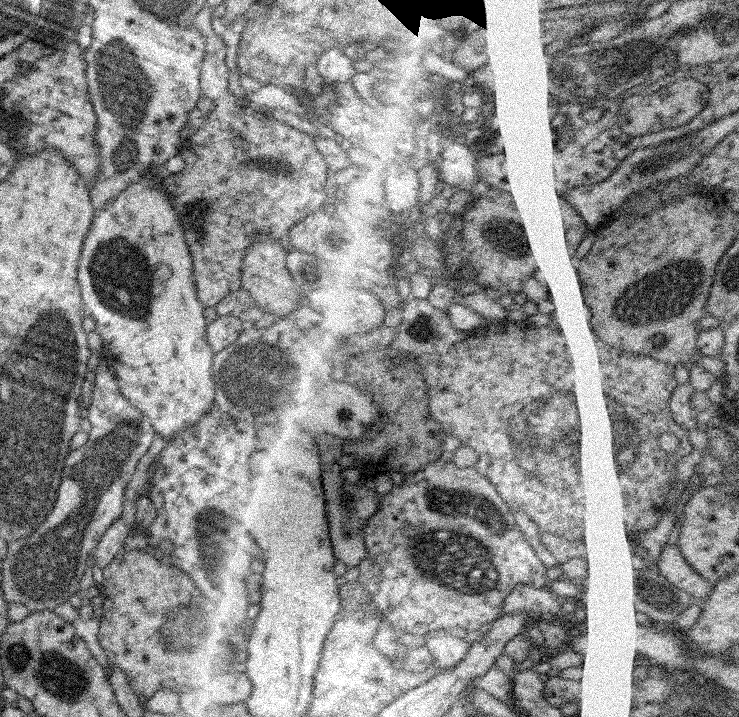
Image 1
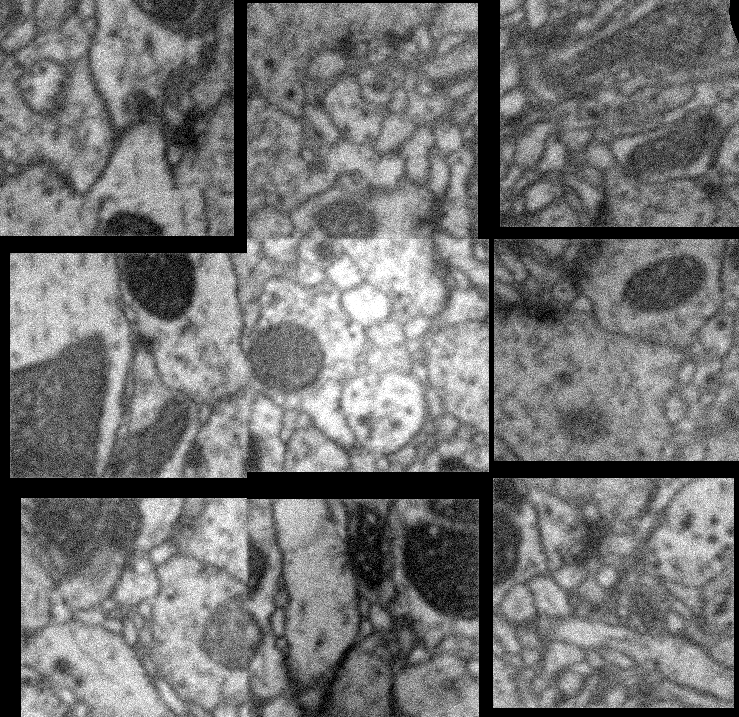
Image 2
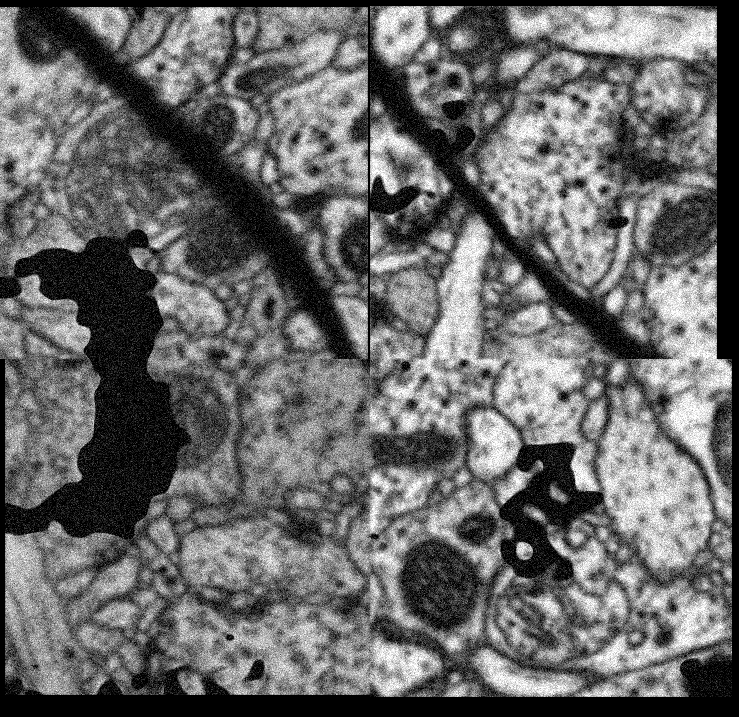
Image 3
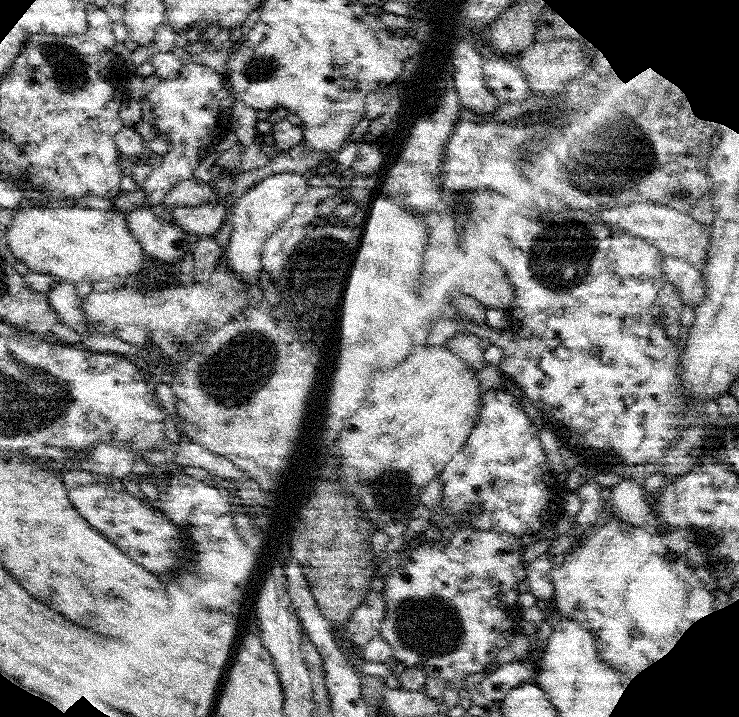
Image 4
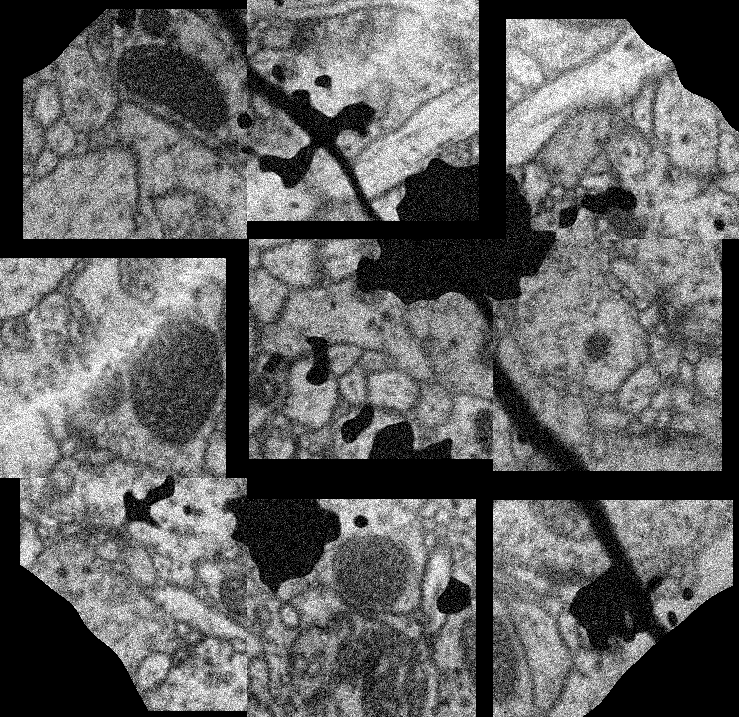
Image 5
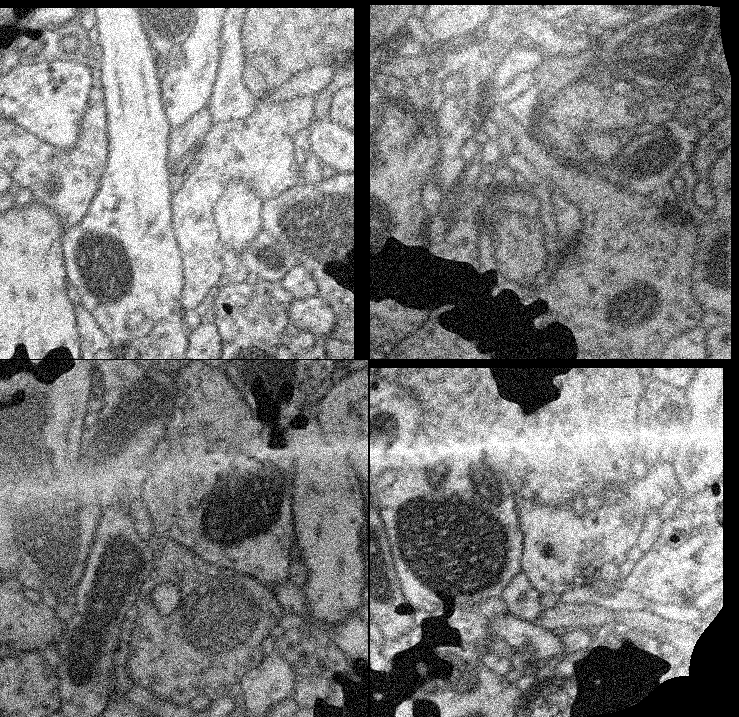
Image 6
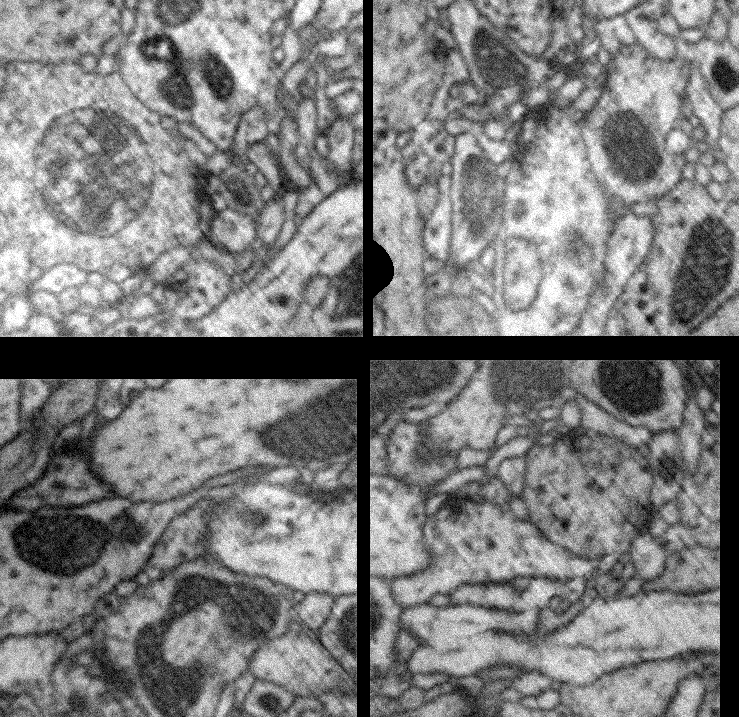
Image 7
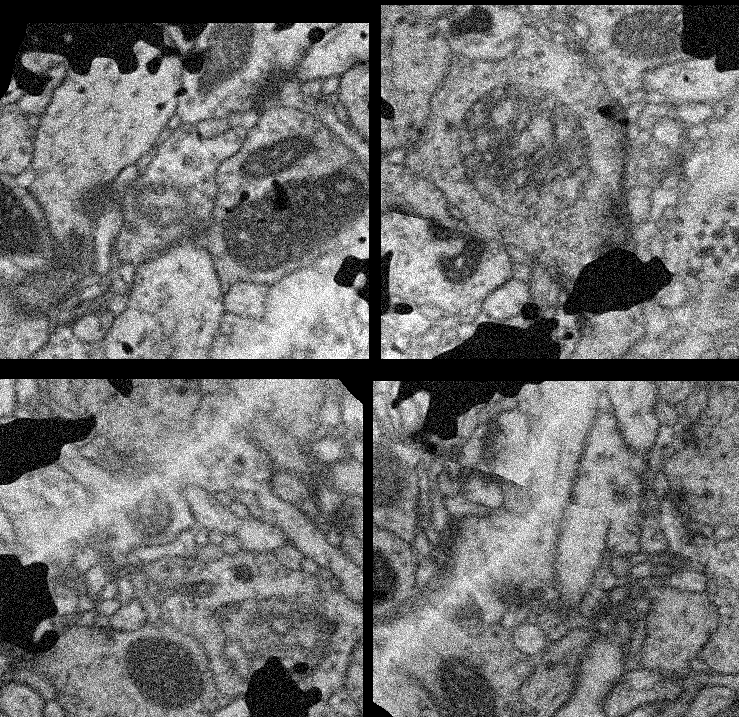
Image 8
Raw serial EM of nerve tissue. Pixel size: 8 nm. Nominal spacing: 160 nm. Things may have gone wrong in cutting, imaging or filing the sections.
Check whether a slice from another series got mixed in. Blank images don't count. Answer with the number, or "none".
4

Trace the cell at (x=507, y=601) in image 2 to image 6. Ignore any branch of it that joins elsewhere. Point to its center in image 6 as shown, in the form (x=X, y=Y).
(x=470, y=624)

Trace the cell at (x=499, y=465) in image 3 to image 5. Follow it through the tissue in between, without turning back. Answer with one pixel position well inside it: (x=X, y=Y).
(x=33, y=449)

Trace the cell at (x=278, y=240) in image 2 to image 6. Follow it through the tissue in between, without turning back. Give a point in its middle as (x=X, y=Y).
(x=238, y=220)

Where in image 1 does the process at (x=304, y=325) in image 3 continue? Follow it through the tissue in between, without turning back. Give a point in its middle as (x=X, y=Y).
(x=354, y=311)

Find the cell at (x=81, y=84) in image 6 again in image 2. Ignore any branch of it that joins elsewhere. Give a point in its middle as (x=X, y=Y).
(x=39, y=87)

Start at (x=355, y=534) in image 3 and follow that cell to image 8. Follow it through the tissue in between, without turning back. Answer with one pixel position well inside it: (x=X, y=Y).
(x=679, y=623)

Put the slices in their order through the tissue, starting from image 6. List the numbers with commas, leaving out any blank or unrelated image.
6, 2, 1, 7, 8, 5, 3

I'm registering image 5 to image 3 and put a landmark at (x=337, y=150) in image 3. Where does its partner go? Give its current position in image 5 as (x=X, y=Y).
(x=205, y=507)

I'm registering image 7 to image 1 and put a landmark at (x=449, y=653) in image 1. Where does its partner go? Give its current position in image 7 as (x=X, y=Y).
(x=287, y=39)

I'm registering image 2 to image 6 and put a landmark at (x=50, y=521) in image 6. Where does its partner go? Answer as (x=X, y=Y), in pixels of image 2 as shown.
(x=73, y=540)

